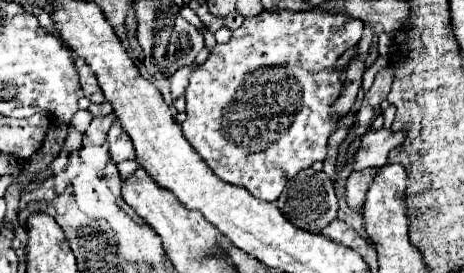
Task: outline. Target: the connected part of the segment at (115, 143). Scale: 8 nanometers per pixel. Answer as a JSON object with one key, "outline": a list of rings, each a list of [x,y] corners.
{"outline":[[[113,123],[113,127],[109,129],[107,141],[109,141],[109,153],[111,153],[113,163],[121,163],[125,159],[135,159],[133,143],[119,123]]]}

